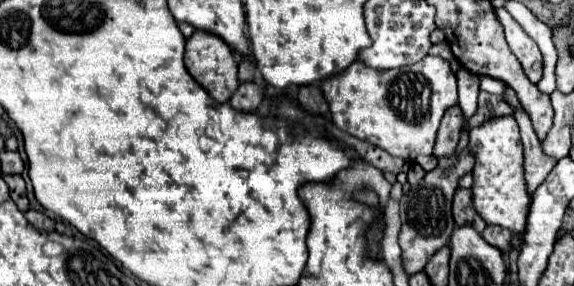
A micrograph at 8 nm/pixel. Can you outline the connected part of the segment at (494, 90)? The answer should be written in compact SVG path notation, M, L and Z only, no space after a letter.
M479 76L480 88L490 94L503 96L506 85L500 80L489 76Z

